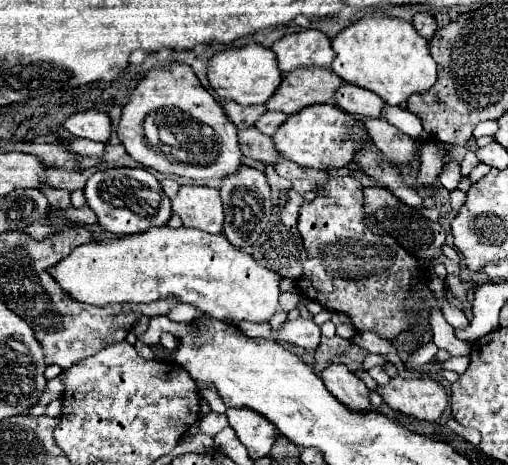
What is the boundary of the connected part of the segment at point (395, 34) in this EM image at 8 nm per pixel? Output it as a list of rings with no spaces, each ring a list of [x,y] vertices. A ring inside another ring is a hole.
[[[364,17],[356,21],[354,25],[346,27],[332,39],[332,47],[336,51],[336,59],[332,63],[332,71],[340,75],[344,81],[364,87],[368,91],[374,91],[380,95],[388,105],[400,105],[402,101],[408,101],[416,93],[428,91],[436,81],[436,61],[430,55],[428,41],[418,35],[412,23],[406,23],[404,19],[392,19],[392,17]]]

